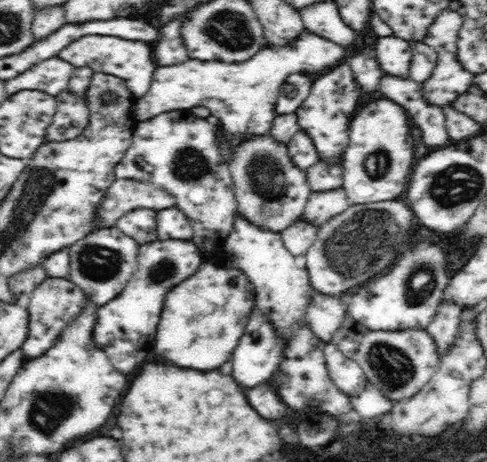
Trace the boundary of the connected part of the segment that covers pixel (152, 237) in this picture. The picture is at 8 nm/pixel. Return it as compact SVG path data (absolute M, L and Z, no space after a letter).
M138 208L134 212L128 212L115 222L115 226L126 236L136 240L139 245L157 240L156 212L154 210Z

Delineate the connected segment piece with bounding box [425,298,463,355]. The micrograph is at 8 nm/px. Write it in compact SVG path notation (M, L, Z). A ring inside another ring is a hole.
M442 299L426 332L435 340L439 355L450 350L461 323L462 307L458 303Z

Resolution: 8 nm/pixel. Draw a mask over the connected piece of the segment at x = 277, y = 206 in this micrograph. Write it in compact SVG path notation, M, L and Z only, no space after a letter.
M269 134L252 139L236 139L227 162L233 178L237 213L256 227L281 233L305 212L310 193L307 172L292 163L287 144L277 142Z

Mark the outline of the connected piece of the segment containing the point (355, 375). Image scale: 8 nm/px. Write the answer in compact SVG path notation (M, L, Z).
M328 342L323 353L328 374L332 382L340 388L340 392L350 394L356 390L356 386L360 386L366 380L367 376L360 370L361 366L346 358L334 343Z

